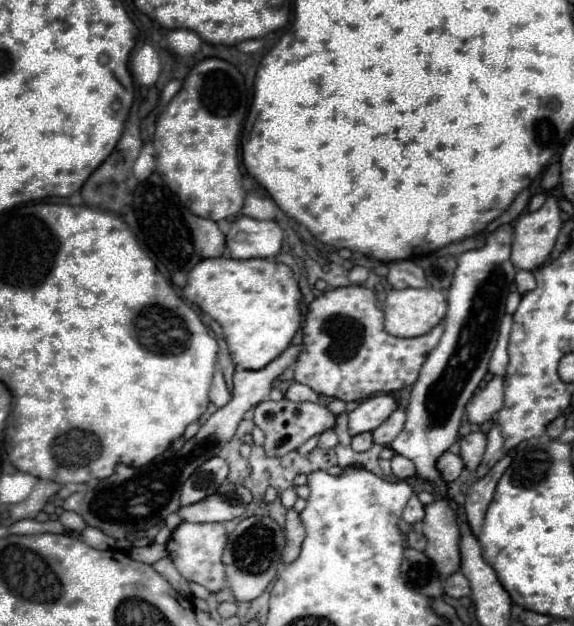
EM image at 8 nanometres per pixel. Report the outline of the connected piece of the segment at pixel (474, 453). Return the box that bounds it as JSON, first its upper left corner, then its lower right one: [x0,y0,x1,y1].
[461,431,487,471]

